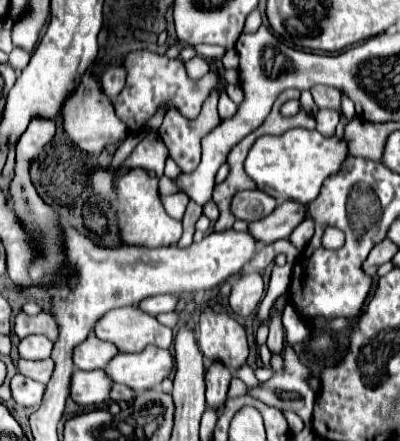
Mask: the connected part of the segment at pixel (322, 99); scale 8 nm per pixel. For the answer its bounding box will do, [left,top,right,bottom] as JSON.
[311,86,343,116]

